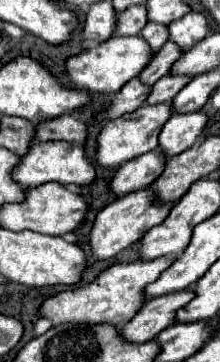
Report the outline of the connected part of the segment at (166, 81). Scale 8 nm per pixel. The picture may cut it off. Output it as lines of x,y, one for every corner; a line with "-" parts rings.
171,74
159,78
159,80
151,86
151,92
149,92
145,104
171,102
171,98
177,94
177,90
181,90
189,80
191,80
191,76
171,76

